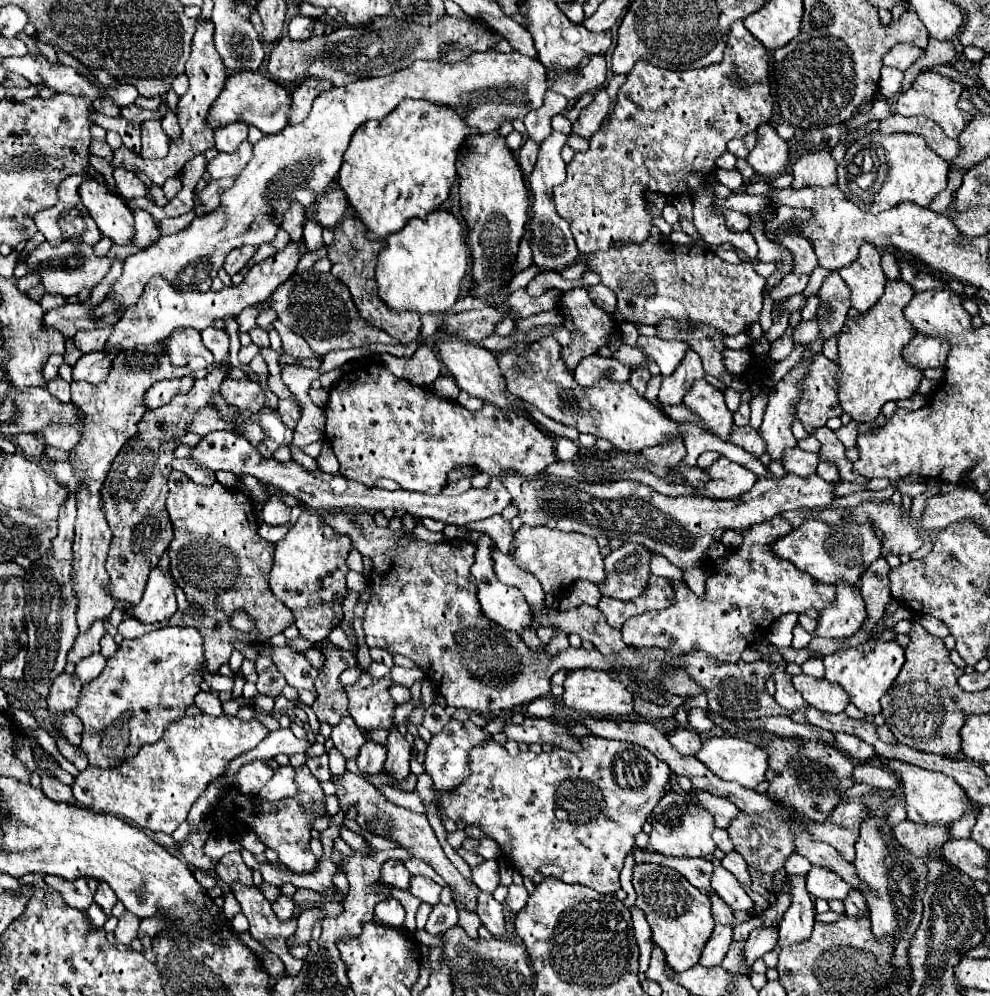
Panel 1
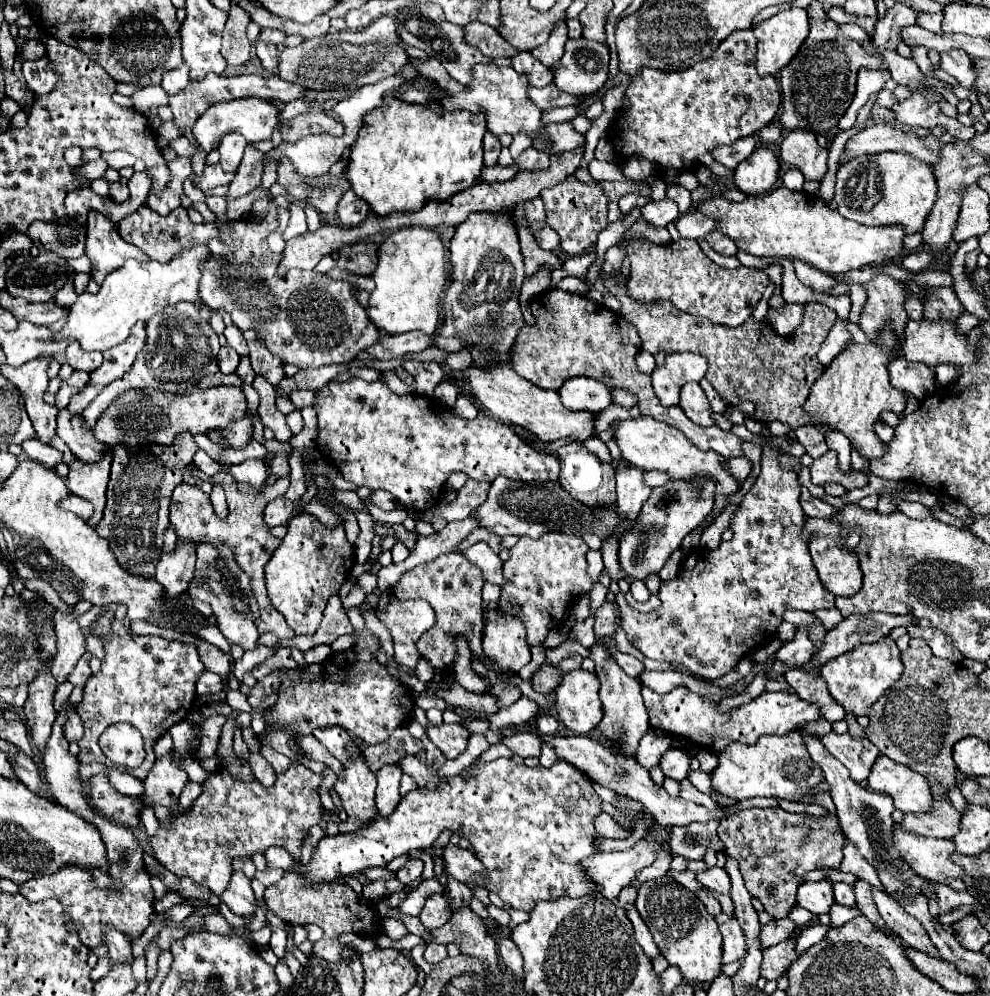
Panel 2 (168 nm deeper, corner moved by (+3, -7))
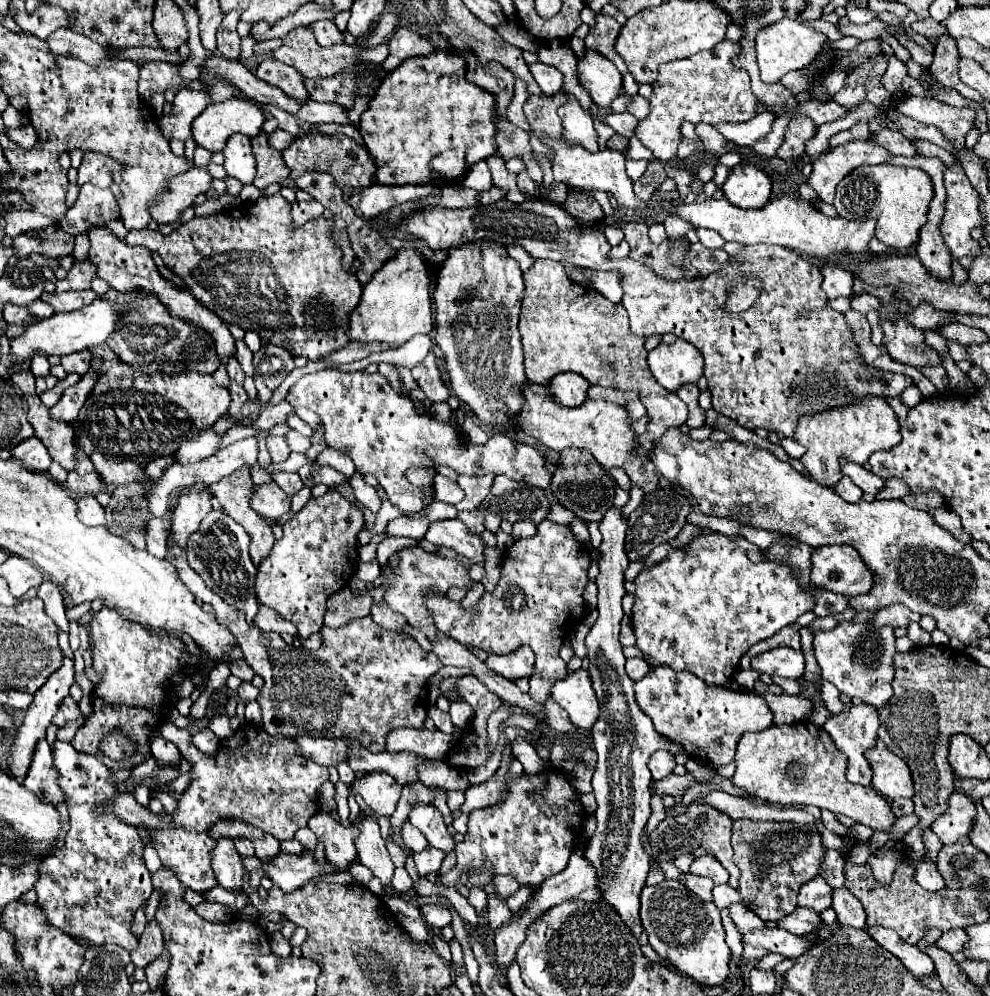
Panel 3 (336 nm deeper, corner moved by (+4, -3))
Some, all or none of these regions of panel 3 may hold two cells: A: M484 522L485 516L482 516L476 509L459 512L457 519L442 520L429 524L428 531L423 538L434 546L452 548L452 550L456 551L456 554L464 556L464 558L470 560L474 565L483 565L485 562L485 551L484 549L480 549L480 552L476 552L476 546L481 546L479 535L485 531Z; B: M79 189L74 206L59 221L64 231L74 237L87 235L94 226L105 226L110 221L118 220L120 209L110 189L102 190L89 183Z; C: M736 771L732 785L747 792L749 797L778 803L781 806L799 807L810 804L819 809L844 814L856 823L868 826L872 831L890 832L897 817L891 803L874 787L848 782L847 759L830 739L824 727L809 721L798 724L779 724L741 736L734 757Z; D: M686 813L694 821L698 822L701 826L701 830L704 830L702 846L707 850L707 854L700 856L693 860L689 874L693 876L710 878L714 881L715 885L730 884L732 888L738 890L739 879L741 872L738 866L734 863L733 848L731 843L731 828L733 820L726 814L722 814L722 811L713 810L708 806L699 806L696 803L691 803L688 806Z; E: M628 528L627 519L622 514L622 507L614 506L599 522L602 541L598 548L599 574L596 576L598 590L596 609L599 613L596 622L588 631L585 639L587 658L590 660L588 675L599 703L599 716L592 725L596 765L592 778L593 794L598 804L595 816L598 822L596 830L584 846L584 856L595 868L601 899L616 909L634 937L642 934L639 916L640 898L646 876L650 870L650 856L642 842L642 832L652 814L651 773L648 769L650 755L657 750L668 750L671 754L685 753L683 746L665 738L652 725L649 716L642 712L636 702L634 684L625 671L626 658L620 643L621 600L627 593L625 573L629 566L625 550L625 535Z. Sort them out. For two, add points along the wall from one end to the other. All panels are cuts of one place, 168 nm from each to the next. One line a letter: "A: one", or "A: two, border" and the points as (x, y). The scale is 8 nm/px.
A: two, border (457, 519), (468, 528), (478, 535)
B: one
C: one
D: two, border (708, 853), (715, 857), (728, 874), (727, 882)
E: one

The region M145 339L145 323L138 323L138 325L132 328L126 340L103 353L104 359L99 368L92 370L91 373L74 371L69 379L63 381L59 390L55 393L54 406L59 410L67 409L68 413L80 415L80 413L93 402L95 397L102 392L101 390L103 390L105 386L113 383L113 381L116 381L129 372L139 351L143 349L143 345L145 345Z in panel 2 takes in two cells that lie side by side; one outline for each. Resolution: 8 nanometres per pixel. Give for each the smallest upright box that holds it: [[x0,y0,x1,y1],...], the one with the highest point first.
[[66,323,145,415],[54,371,89,410]]

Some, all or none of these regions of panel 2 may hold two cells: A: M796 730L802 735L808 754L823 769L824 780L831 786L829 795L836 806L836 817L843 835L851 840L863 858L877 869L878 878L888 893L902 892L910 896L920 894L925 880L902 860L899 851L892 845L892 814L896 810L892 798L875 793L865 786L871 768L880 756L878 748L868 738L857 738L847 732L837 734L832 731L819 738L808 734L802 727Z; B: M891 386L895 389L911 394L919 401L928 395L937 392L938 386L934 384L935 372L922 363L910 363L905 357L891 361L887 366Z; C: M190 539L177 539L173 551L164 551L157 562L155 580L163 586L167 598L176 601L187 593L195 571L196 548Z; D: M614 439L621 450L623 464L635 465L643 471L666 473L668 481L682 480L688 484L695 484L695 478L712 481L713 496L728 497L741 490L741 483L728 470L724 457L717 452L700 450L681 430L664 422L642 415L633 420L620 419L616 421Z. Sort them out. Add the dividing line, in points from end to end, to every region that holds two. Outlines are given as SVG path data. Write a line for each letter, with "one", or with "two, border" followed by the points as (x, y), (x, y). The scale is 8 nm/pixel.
A: two, border (821, 738), (821, 743), (846, 769), (849, 777), (857, 783), (864, 784)
B: one
C: one
D: one

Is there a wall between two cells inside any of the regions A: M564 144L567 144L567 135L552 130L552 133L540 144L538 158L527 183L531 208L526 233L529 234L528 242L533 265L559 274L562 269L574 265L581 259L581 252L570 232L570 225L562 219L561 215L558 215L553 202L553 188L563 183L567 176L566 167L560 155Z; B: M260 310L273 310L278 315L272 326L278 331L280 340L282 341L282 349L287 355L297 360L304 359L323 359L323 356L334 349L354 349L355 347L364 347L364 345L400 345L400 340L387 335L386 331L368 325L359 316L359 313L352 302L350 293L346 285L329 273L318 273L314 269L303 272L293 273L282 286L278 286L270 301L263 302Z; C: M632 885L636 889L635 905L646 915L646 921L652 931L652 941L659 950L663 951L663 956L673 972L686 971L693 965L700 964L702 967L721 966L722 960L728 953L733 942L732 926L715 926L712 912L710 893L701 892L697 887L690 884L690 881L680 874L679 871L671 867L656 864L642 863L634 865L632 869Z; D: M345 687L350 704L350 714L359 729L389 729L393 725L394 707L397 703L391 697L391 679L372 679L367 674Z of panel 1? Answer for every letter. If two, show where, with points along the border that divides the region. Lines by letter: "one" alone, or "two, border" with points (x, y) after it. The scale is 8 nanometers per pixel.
A: one
B: two, border (277, 319), (293, 332), (296, 332), (315, 352), (323, 355)
C: two, border (715, 926), (705, 940), (697, 960), (698, 963)
D: one

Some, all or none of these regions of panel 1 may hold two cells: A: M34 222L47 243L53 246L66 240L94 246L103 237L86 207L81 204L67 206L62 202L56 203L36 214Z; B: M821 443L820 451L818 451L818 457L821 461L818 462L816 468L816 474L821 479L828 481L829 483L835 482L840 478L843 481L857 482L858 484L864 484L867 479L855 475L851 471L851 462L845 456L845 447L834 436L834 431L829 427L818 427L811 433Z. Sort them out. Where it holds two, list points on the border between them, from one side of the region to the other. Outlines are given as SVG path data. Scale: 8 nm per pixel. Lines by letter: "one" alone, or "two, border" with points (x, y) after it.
A: one
B: two, border (821, 461), (832, 461), (837, 467), (840, 477)

